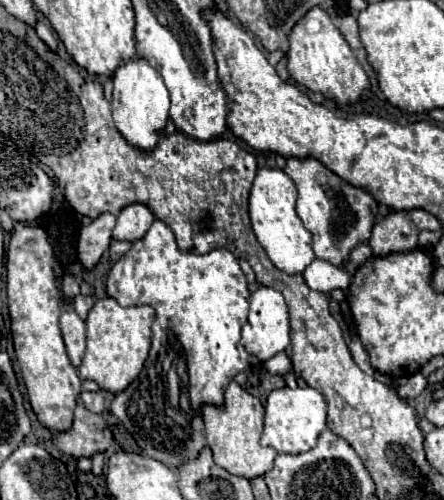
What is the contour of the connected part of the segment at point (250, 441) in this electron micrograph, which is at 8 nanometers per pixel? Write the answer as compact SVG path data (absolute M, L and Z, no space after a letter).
M232 380L224 392L222 406L202 404L202 418L206 426L208 446L212 448L214 462L218 466L222 466L234 476L242 476L248 480L256 476L264 476L270 470L276 458L276 450L260 446L260 434L264 428L264 406L258 398L250 396Z

